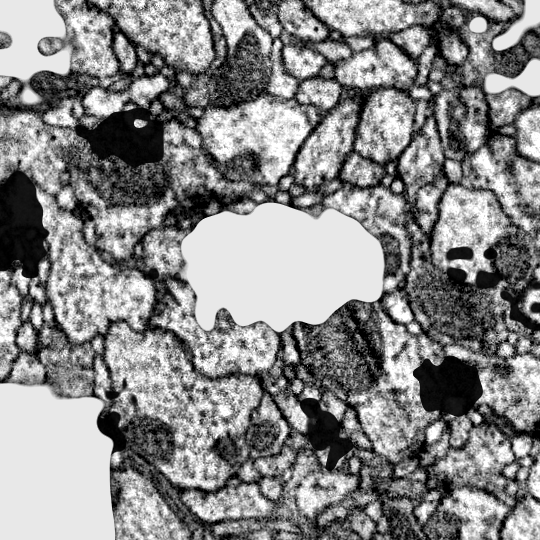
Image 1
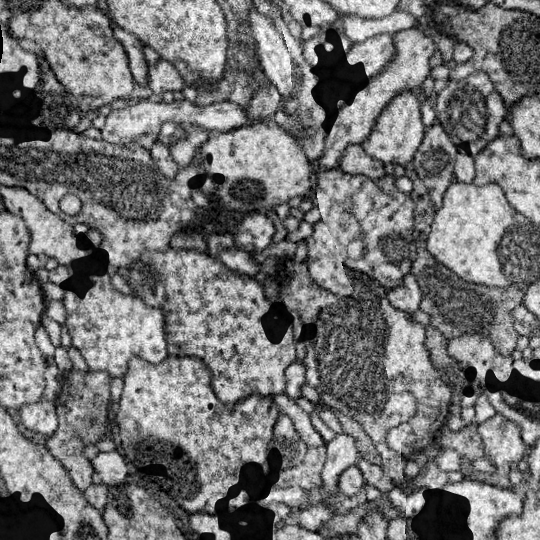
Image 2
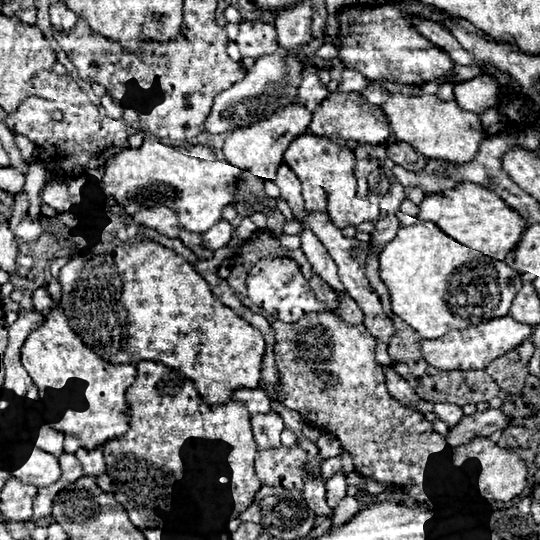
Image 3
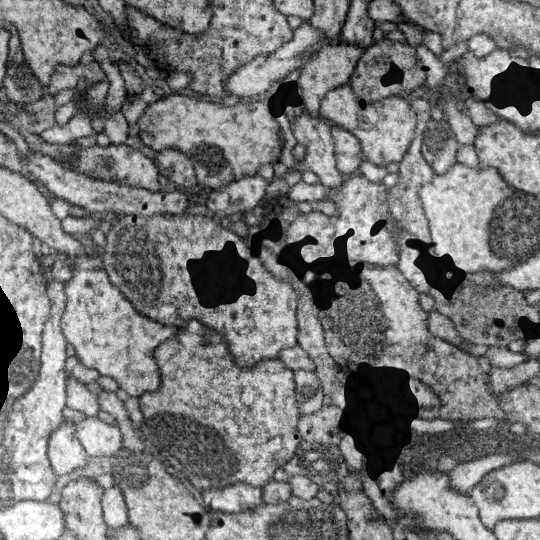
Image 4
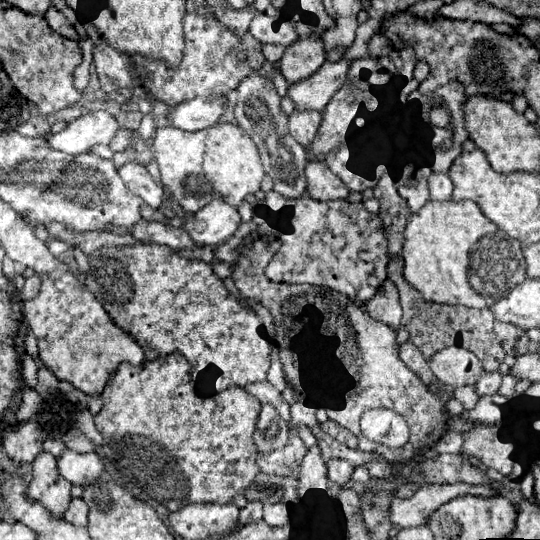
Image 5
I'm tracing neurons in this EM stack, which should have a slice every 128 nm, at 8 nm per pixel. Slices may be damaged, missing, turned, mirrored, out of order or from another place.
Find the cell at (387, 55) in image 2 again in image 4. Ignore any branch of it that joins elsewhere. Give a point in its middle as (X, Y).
(333, 68)

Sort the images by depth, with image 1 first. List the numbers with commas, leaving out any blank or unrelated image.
1, 2, 5, 4, 3

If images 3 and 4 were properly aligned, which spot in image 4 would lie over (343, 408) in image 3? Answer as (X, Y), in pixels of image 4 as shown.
(384, 353)

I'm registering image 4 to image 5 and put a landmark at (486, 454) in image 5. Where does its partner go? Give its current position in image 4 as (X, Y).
(522, 419)

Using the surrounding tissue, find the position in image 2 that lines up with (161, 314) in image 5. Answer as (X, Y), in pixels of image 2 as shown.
(188, 315)

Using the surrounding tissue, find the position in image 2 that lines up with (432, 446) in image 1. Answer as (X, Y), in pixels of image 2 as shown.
(440, 441)

